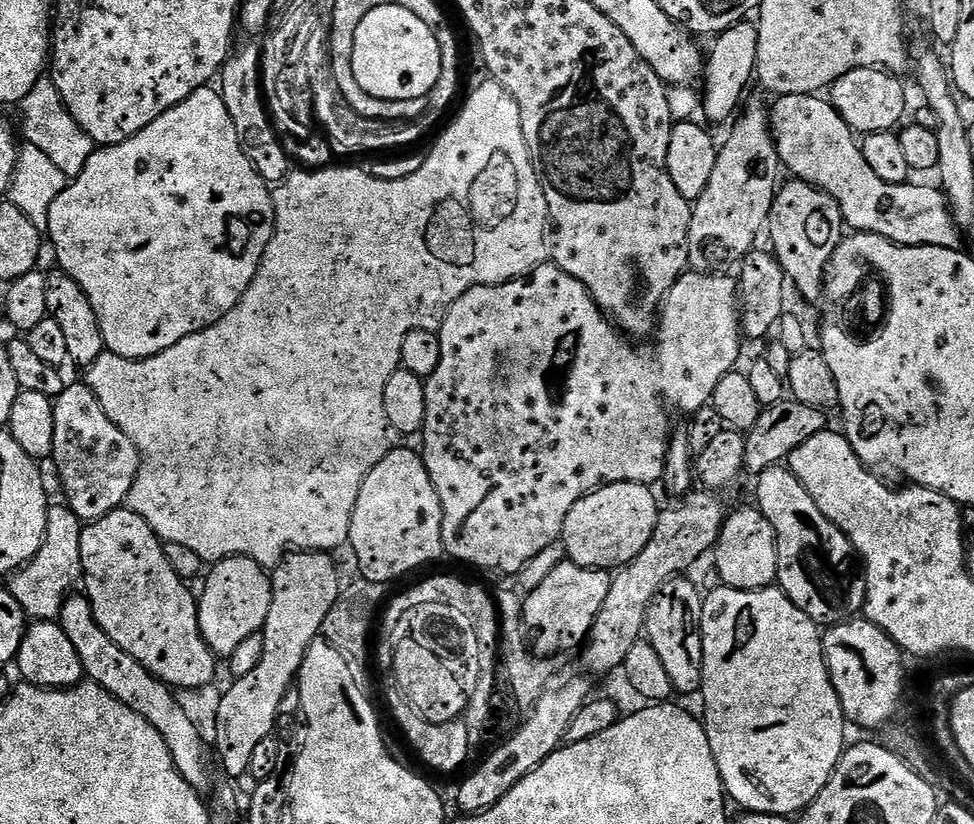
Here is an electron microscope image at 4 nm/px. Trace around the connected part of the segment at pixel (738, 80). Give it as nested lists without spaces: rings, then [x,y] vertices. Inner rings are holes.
[[[741,22],[730,26],[725,32],[719,33],[719,35],[711,41],[711,44],[712,49],[706,52],[706,59],[704,61],[704,74],[702,77],[702,85],[704,84],[704,88],[702,87],[702,99],[709,121],[711,121],[713,125],[715,123],[726,123],[725,125],[727,125],[729,121],[737,115],[738,109],[741,107],[742,99],[740,100],[740,95],[747,90],[748,83],[753,83],[756,75],[756,59],[758,58],[758,30],[756,29],[756,24],[752,22]]]

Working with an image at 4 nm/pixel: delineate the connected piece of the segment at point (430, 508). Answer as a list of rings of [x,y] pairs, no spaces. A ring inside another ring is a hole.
[[[397,446],[393,448],[362,482],[362,490],[358,490],[358,502],[354,502],[354,514],[350,518],[350,534],[348,544],[356,555],[356,564],[360,567],[359,575],[370,582],[391,585],[391,580],[420,568],[423,564],[432,564],[439,556],[445,555],[442,538],[442,502],[438,498],[438,490],[434,490],[434,482],[430,482],[430,474],[424,465],[424,457],[412,448]]]

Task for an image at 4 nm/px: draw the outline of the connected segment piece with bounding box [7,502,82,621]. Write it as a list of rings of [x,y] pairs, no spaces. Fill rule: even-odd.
[[[53,503],[48,509],[48,533],[44,536],[44,545],[40,547],[40,553],[36,555],[35,560],[24,565],[23,568],[11,573],[7,581],[10,594],[22,606],[25,617],[37,620],[54,620],[59,621],[60,611],[69,596],[73,595],[72,588],[81,583],[82,580],[82,522],[69,510],[67,503]]]

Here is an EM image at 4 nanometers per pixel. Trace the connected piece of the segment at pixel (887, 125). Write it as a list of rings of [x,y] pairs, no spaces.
[[[855,68],[850,70],[850,74],[833,82],[830,99],[832,105],[838,110],[838,114],[842,114],[846,126],[850,126],[853,132],[861,137],[869,136],[875,132],[891,132],[901,123],[899,120],[903,118],[904,107],[908,104],[907,98],[904,97],[904,84],[900,80],[903,79],[899,75],[886,72],[882,68]]]

